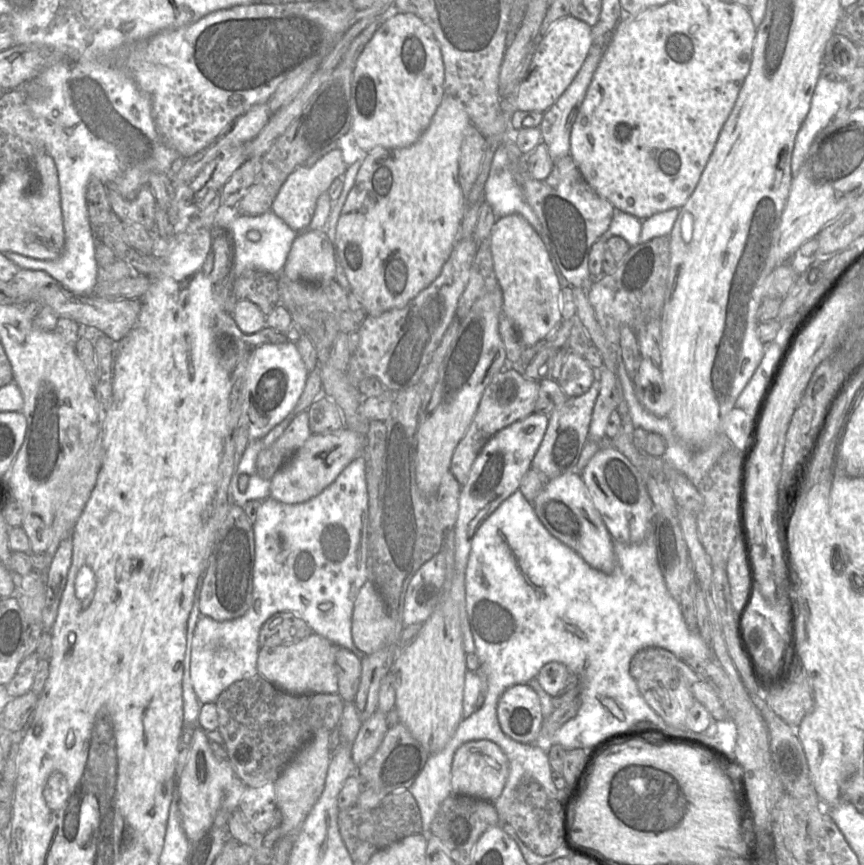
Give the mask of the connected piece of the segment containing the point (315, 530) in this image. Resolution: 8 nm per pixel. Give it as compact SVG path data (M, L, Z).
M362 455L354 458L331 485L306 502L285 504L271 497L262 501L253 522L255 559L254 601L251 608L243 616L229 621L216 621L201 614L193 631L190 678L201 704L215 702L232 683L258 675L260 629L278 612L295 613L307 622L313 633L346 648L360 658L366 655L355 646L351 626L355 599L362 585L368 581L366 562L369 522L365 460Z

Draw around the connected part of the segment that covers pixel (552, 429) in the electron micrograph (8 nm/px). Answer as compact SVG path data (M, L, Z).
M595 380L582 395L568 397L550 415L543 440L532 460L531 469L538 471L546 479L558 477L567 472L574 472L582 449L589 440L589 427L593 408L600 391L600 382Z

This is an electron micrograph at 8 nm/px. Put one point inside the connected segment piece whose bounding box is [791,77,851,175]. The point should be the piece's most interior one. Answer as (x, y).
(828, 95)

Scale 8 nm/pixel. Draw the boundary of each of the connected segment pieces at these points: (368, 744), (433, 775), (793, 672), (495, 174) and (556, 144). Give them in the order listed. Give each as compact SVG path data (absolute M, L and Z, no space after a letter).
M376 710L368 720L361 723L358 735L351 746L351 757L356 770L375 754L387 730L385 714L379 710Z
M458 725L454 735L438 753L428 756L426 763L408 788L415 798L422 818L422 833L430 837L430 825L441 803L453 793L451 786L451 766L454 751L459 743L454 742L462 725Z
M789 636L784 664L780 671L773 676L761 673L757 668L752 653L745 651L739 642L738 644L748 661L749 668L757 681L757 686L770 708L787 724L793 728L797 728L804 717L813 709L814 697L810 680L806 675L806 671L803 669L801 659L792 638Z
M504 144L497 149L494 155L485 184L485 199L498 219L511 214L521 214L540 236L545 234L521 186L510 171L510 159Z
M593 43L585 61L583 62L571 84L558 98L558 100L545 112L543 112L543 119L538 127L541 129L543 142L547 144L553 162L558 161L565 156L571 156L570 137L572 126L575 122L580 106L586 96L588 87L592 81L605 49L606 47L596 46Z

